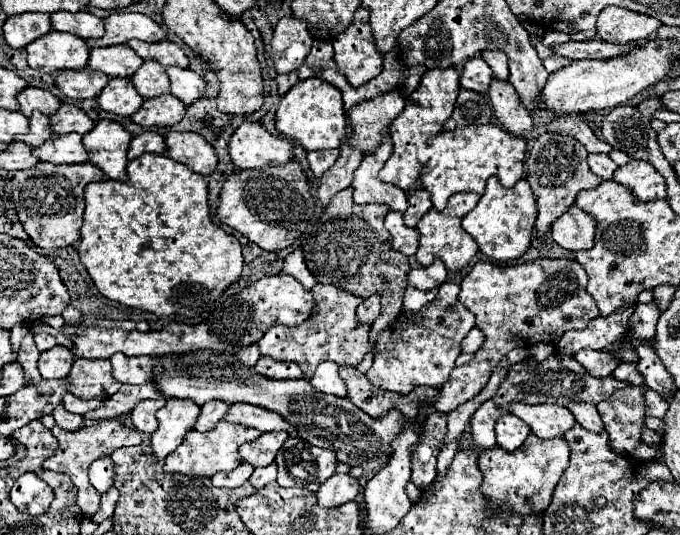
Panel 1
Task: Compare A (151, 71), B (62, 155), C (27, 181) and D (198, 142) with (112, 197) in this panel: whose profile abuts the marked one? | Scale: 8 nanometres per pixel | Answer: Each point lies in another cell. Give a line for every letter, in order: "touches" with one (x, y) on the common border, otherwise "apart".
A: apart
B: apart
C: touches (84, 204)
D: touches (185, 166)

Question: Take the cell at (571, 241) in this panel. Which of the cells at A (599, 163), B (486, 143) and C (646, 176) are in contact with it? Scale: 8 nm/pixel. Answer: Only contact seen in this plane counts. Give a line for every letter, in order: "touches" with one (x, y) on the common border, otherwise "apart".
A: apart
B: apart
C: apart

